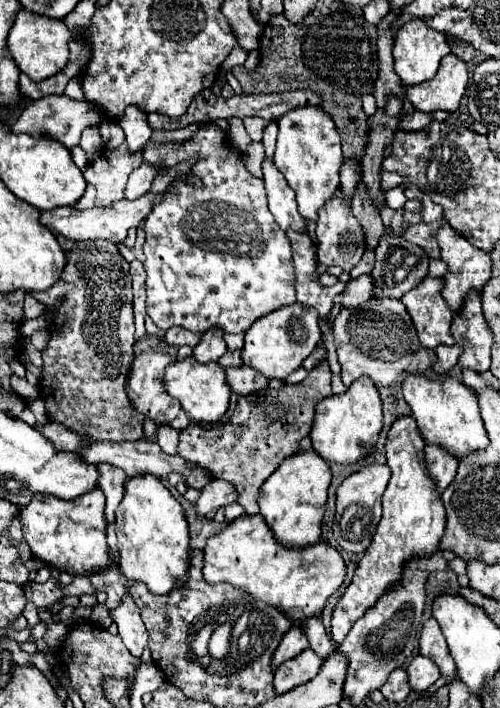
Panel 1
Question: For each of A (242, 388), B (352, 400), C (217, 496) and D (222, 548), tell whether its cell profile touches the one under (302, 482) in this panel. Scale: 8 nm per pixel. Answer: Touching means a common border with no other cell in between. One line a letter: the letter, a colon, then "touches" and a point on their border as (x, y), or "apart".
A: apart
B: touches (320, 455)
C: apart
D: touches (279, 540)

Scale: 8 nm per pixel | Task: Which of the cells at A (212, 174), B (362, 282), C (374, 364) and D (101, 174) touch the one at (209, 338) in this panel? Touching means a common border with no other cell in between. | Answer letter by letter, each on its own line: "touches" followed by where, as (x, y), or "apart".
A: touches (215, 327)
B: apart
C: apart
D: apart

